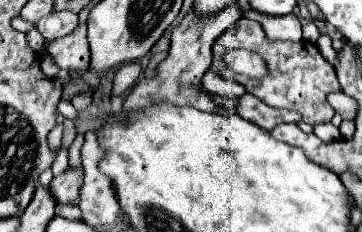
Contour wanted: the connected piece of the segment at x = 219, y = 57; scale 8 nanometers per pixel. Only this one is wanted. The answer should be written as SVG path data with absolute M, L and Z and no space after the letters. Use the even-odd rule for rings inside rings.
M239 19L233 27L229 27L225 33L221 33L215 43L213 43L213 63L211 69L225 75L231 81L241 83L247 93L259 97L263 103L277 107L277 109L291 109L301 113L303 121L309 125L315 125L319 121L329 121L335 111L327 103L327 95L333 91L339 91L339 81L335 75L335 69L323 59L315 43L309 41L271 41L267 39L261 23L249 21L249 19ZM231 49L249 49L255 51L263 57L267 65L267 73L263 77L247 77L247 75L237 75L231 69L225 67L225 55Z

